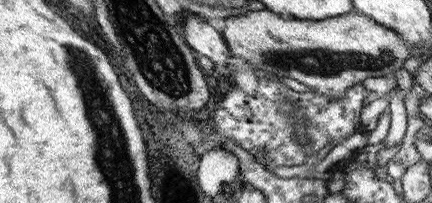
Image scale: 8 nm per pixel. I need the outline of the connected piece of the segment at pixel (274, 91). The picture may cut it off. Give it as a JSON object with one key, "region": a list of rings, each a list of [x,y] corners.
{"region":[[[261,78],[253,94],[243,92],[233,84],[232,88],[223,96],[223,100],[219,102],[219,108],[215,110],[213,118],[217,124],[217,132],[223,138],[235,139],[237,146],[247,150],[258,163],[265,167],[299,166],[307,160],[307,156],[317,155],[326,144],[332,144],[335,147],[343,140],[347,140],[349,136],[353,136],[356,131],[366,131],[366,128],[360,123],[360,112],[364,106],[363,100],[367,97],[367,90],[363,88],[362,83],[354,85],[351,90],[347,91],[345,99],[331,99],[315,91],[296,92],[283,86],[280,81]]]}

